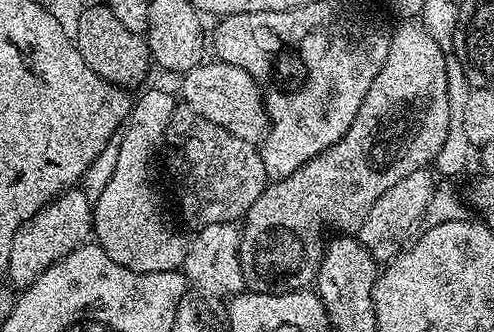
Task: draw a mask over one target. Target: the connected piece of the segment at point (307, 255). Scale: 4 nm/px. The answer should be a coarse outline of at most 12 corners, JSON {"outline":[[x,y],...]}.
{"outline":[[422,24],[347,134],[242,218],[250,292],[314,282],[323,229],[373,203],[449,135],[448,54]]}

